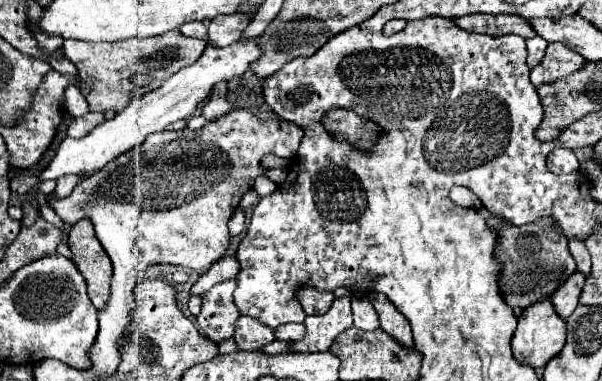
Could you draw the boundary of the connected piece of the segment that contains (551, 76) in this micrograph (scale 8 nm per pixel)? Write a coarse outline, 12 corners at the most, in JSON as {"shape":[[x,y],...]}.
{"shape":[[551,42],[531,70],[535,86],[555,82],[585,64],[561,42]]}

